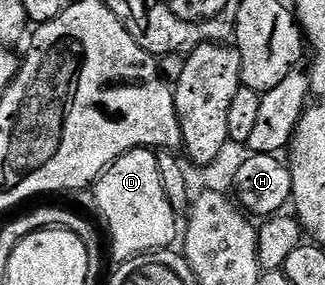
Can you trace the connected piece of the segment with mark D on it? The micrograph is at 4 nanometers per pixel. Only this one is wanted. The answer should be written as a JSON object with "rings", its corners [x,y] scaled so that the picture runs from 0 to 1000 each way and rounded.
{"rings":[[[452,516],[446,523],[409,523],[378,551],[363,551],[329,586],[323,607],[302,625],[286,653],[283,681],[302,702],[302,733],[338,800],[338,846],[332,832],[332,874],[351,884],[354,919],[400,916],[409,902],[428,902],[434,888],[471,888],[511,881],[526,870],[535,842],[554,832],[554,775],[545,775],[542,737],[529,712],[517,712],[517,684],[505,677],[505,642],[492,628],[492,586],[486,582],[486,537]]]}

